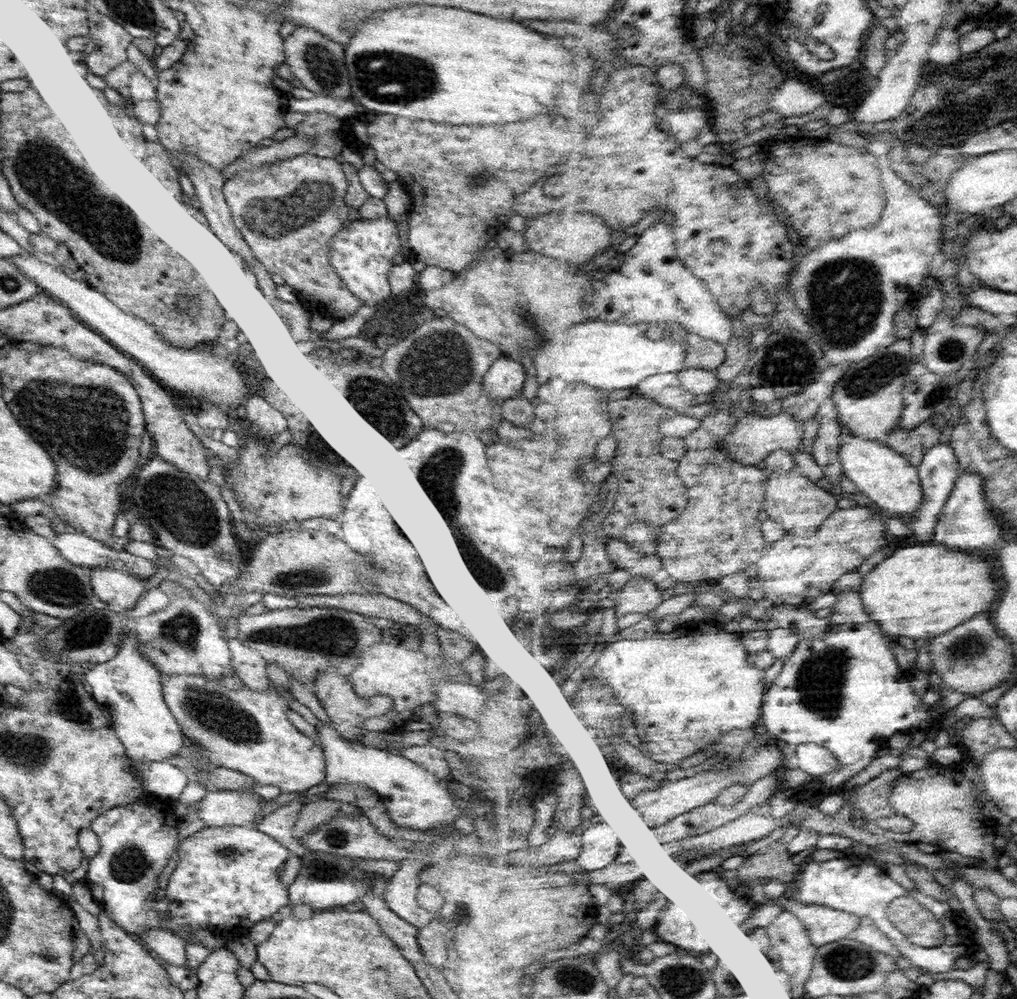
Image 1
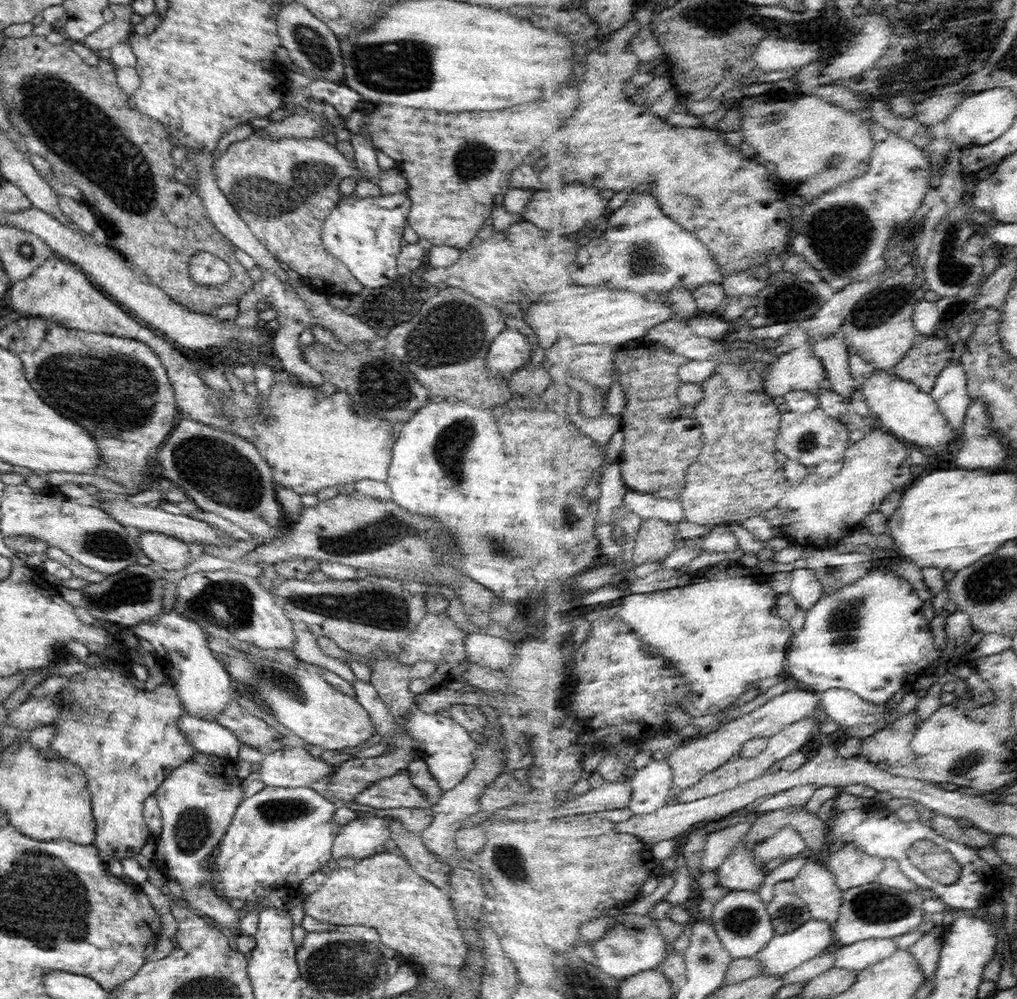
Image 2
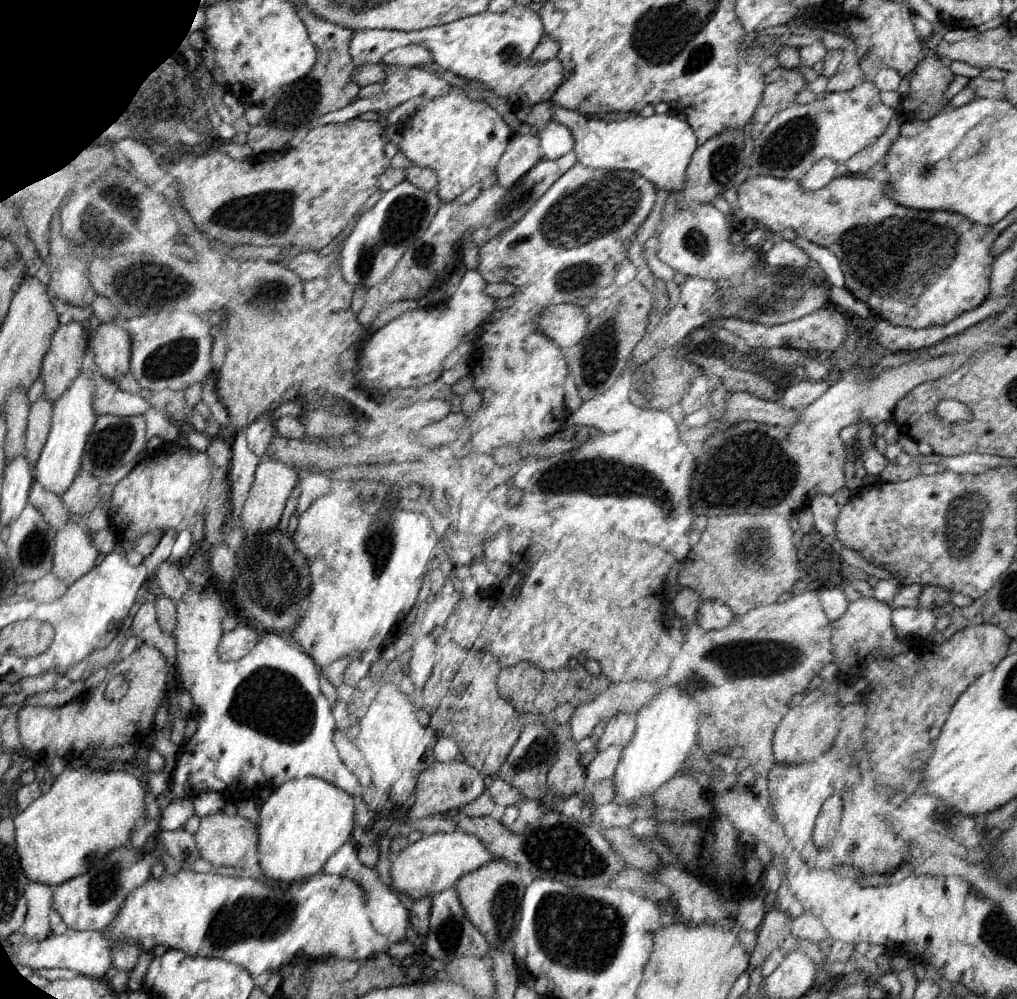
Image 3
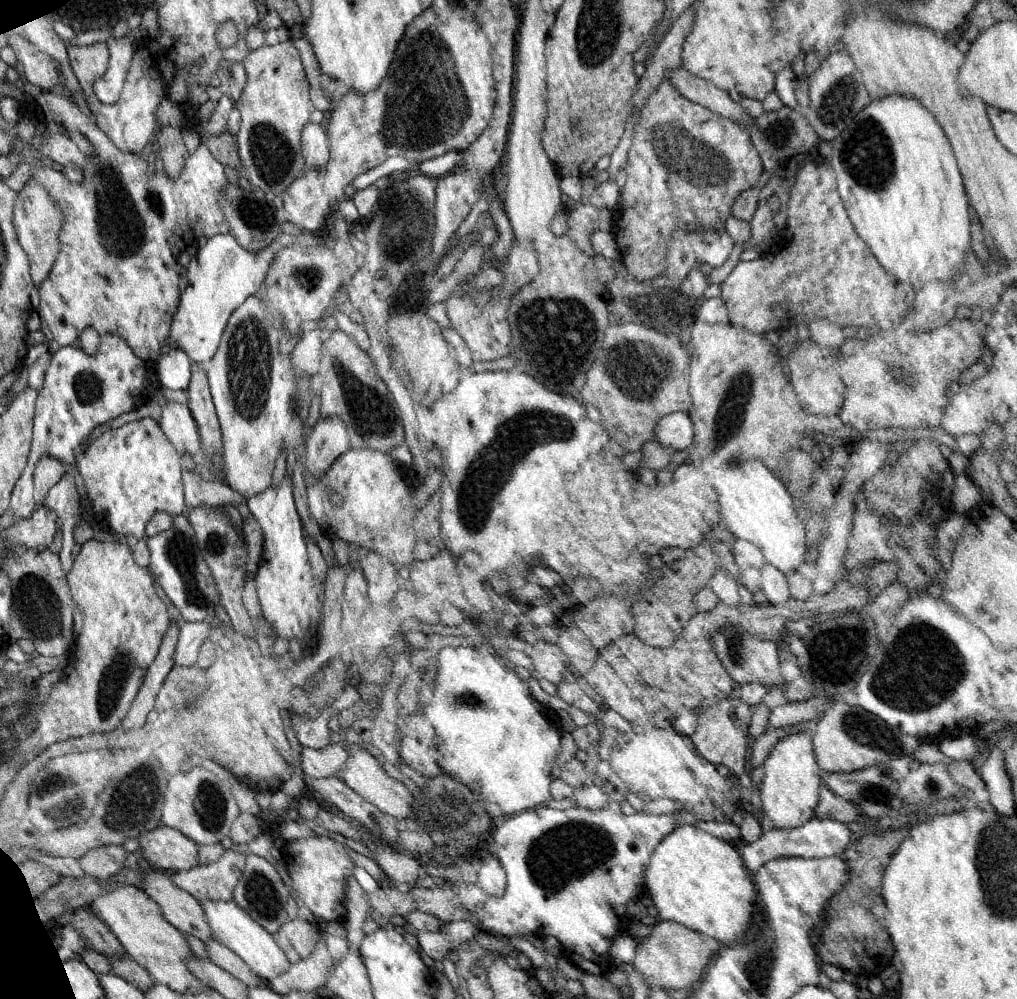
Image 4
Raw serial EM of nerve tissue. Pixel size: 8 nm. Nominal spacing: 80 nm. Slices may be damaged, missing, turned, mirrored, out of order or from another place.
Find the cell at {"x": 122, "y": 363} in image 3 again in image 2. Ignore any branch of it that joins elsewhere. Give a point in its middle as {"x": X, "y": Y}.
{"x": 646, "y": 998}

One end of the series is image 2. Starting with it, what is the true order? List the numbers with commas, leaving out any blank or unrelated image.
2, 1, 4, 3

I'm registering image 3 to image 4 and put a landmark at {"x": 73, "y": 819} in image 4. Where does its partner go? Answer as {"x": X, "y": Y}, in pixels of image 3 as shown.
{"x": 96, "y": 239}

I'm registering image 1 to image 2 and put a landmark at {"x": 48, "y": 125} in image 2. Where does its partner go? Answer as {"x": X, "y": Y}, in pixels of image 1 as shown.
{"x": 34, "y": 179}

